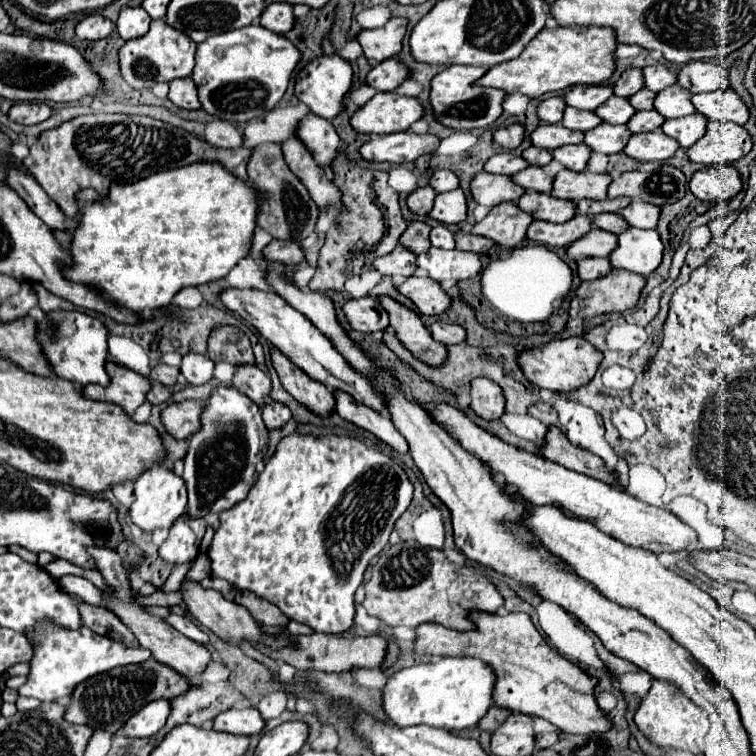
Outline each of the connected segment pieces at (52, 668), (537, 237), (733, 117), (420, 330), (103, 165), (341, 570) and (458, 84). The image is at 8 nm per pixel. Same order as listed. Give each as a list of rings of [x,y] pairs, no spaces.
[[[81,626],[79,630],[37,630],[35,634],[43,634],[43,638],[39,638],[39,646],[33,648],[29,682],[19,688],[19,694],[37,698],[41,702],[53,702],[69,696],[79,682],[95,674],[107,672],[117,666],[139,664],[151,658],[151,652],[145,648],[129,648],[121,642],[99,636],[85,626]]]
[[[577,214],[571,222],[565,224],[551,224],[551,222],[531,222],[527,230],[527,240],[543,244],[543,246],[569,246],[571,242],[579,240],[591,230],[591,218]]]
[[[715,90],[707,94],[695,94],[691,96],[691,102],[695,110],[703,114],[707,120],[745,124],[749,118],[749,110],[745,102],[733,90],[725,90],[725,92]]]
[[[387,296],[381,298],[381,306],[389,314],[391,326],[395,328],[399,342],[413,354],[413,358],[435,368],[447,362],[447,348],[431,338],[429,330],[419,320],[419,314],[411,312],[409,308]]]
[[[91,114],[73,118],[59,128],[47,130],[41,134],[37,144],[29,148],[29,156],[23,160],[23,166],[39,182],[39,186],[53,198],[59,208],[75,218],[79,206],[75,194],[85,188],[97,190],[101,196],[107,196],[107,184],[133,184],[161,170],[179,168],[199,160],[219,160],[229,172],[237,178],[247,180],[247,162],[253,148],[211,148],[205,140],[197,138],[183,128],[175,128],[167,122],[147,118],[147,116],[127,116],[127,114]]]
[[[301,434],[285,436],[277,446],[275,456],[265,464],[265,470],[259,474],[259,478],[257,478],[255,486],[251,488],[249,496],[243,502],[239,502],[239,506],[233,506],[231,510],[225,510],[225,512],[219,514],[219,528],[215,530],[211,546],[207,550],[207,556],[211,560],[211,574],[215,578],[227,580],[237,590],[253,592],[259,598],[275,604],[289,620],[307,624],[313,632],[343,634],[353,626],[353,618],[355,618],[353,594],[359,588],[359,584],[363,582],[365,568],[369,566],[371,558],[377,556],[383,550],[383,546],[389,542],[389,534],[393,532],[395,522],[409,508],[411,494],[413,494],[413,484],[407,480],[405,470],[393,458],[389,458],[389,456],[377,452],[377,450],[367,448],[365,444],[361,444],[355,438],[341,438],[341,436],[313,438],[313,436],[301,436]]]
[[[449,66],[441,70],[431,82],[431,106],[441,124],[451,128],[485,128],[503,114],[503,100],[507,94],[497,88],[475,86],[475,82],[487,72],[487,66]]]

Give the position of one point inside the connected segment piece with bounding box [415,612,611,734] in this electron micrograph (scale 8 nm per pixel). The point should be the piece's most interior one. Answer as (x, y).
(532, 678)

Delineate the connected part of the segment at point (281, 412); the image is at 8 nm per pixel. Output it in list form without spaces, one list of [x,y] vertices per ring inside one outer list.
[[[273,400],[267,402],[267,406],[263,406],[261,414],[263,414],[263,422],[265,422],[267,430],[279,430],[291,418],[291,412],[287,410],[287,406],[283,406],[279,402],[273,402]]]

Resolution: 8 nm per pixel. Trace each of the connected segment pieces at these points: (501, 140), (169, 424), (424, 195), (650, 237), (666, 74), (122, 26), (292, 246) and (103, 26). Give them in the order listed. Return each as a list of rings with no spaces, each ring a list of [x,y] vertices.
[[[511,124],[507,128],[499,128],[493,134],[493,142],[503,150],[515,150],[523,142],[523,126]]]
[[[185,400],[185,402],[171,402],[161,412],[161,422],[175,440],[187,440],[191,430],[199,426],[199,400]]]
[[[423,186],[423,188],[417,188],[415,192],[411,192],[407,196],[407,208],[413,212],[413,214],[427,214],[431,210],[431,204],[435,200],[435,192],[431,190],[431,186]]]
[[[627,228],[617,236],[617,248],[609,254],[613,270],[627,270],[647,278],[661,264],[663,242],[657,230]]]
[[[655,64],[655,66],[645,66],[643,70],[643,86],[651,92],[659,92],[671,84],[675,84],[675,72],[671,72],[669,68]]]
[[[141,6],[123,8],[117,18],[117,32],[123,40],[133,40],[133,38],[147,34],[149,24],[151,24],[151,18],[147,18],[147,14],[143,14]]]
[[[273,240],[269,246],[263,248],[263,258],[267,262],[281,262],[281,264],[301,264],[305,260],[305,254],[297,242],[279,242]]]
[[[89,14],[77,24],[77,38],[101,40],[113,32],[113,22],[101,14]]]

